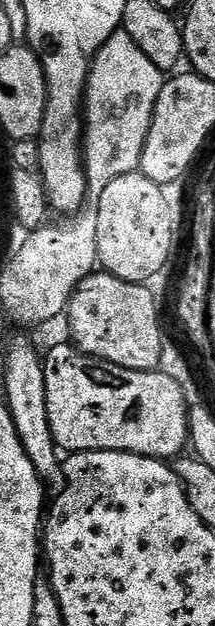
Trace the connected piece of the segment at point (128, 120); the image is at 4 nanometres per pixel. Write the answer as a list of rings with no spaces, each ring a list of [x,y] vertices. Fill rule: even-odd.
[[[125,32],[115,33],[99,48],[85,90],[85,132],[81,148],[83,167],[87,170],[88,198],[98,199],[113,179],[138,170],[164,80],[164,70],[155,66]]]

